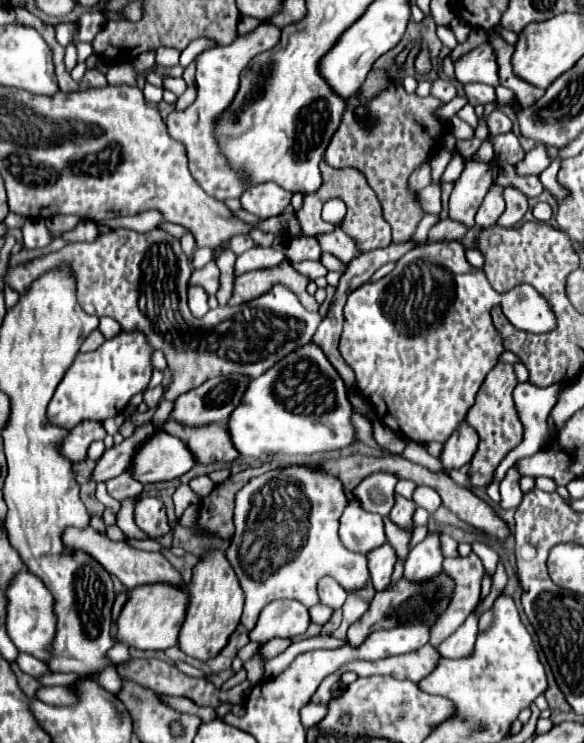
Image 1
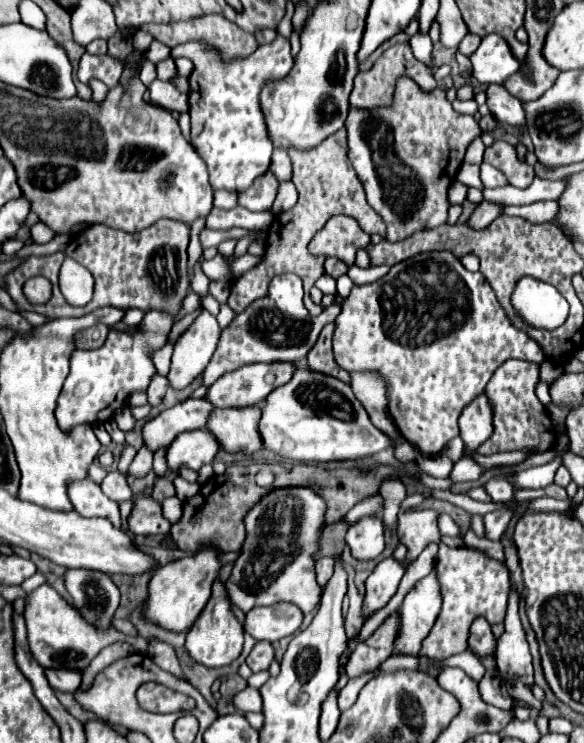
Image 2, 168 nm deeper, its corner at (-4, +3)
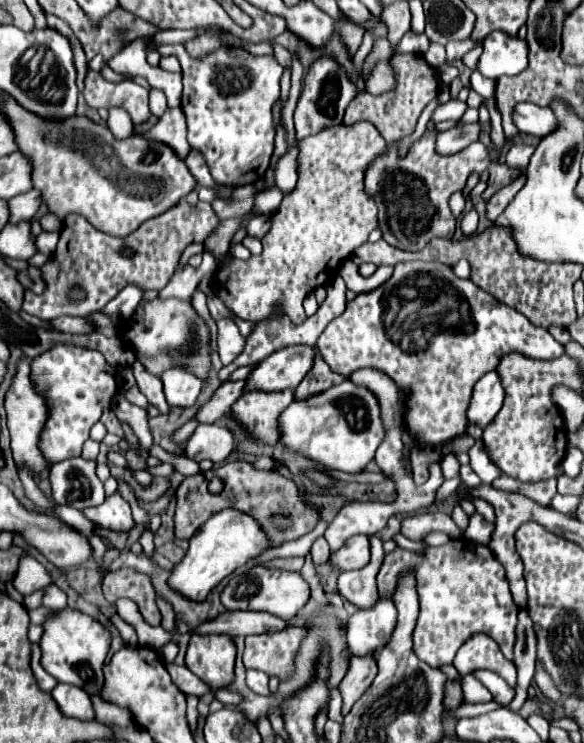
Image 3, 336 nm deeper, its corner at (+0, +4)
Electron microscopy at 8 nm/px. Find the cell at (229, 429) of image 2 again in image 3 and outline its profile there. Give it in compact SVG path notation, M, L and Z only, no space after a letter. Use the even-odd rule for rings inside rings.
M246 391L232 407L236 407L236 415L260 435L262 441L276 445L280 441L280 425L278 417L280 413L294 401L294 391Z

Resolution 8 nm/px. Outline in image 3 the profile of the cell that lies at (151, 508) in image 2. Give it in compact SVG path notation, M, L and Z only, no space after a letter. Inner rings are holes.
M118 491L106 497L106 501L100 507L88 507L82 513L96 527L108 529L108 531L130 531L134 525L134 519L130 515L130 505L128 501L122 499Z

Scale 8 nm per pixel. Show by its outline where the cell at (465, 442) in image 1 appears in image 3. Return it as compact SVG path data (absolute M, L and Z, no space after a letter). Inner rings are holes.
M488 371L476 385L474 395L468 409L468 421L476 423L480 427L486 427L496 413L500 411L504 401L504 387L498 377L498 371Z

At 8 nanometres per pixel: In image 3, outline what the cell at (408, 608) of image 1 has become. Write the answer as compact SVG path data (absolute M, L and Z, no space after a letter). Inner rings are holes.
M352 659L346 677L340 683L340 695L342 695L342 715L346 715L352 705L364 695L364 691L372 685L376 677L376 659Z

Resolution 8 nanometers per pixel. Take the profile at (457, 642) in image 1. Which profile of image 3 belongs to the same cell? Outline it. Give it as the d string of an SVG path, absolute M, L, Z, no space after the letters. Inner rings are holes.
M472 675L462 679L462 693L464 693L464 701L470 701L470 703L492 701L490 691L476 677L472 677Z

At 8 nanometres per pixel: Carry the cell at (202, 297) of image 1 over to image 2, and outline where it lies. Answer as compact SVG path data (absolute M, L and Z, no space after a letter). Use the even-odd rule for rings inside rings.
M200 308L200 314L178 338L172 354L172 368L168 380L172 388L186 388L194 378L204 372L212 352L216 350L216 340L220 338L220 326L216 316L206 308Z

